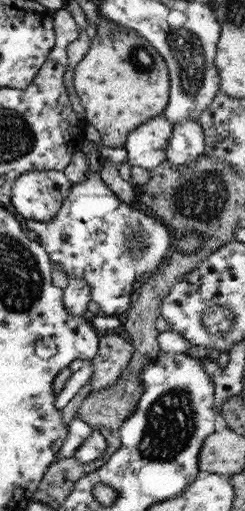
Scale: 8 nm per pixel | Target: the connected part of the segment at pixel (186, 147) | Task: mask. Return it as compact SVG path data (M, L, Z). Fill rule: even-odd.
M186 120L173 126L173 136L166 149L167 160L174 167L182 167L205 154L204 130L197 120Z

